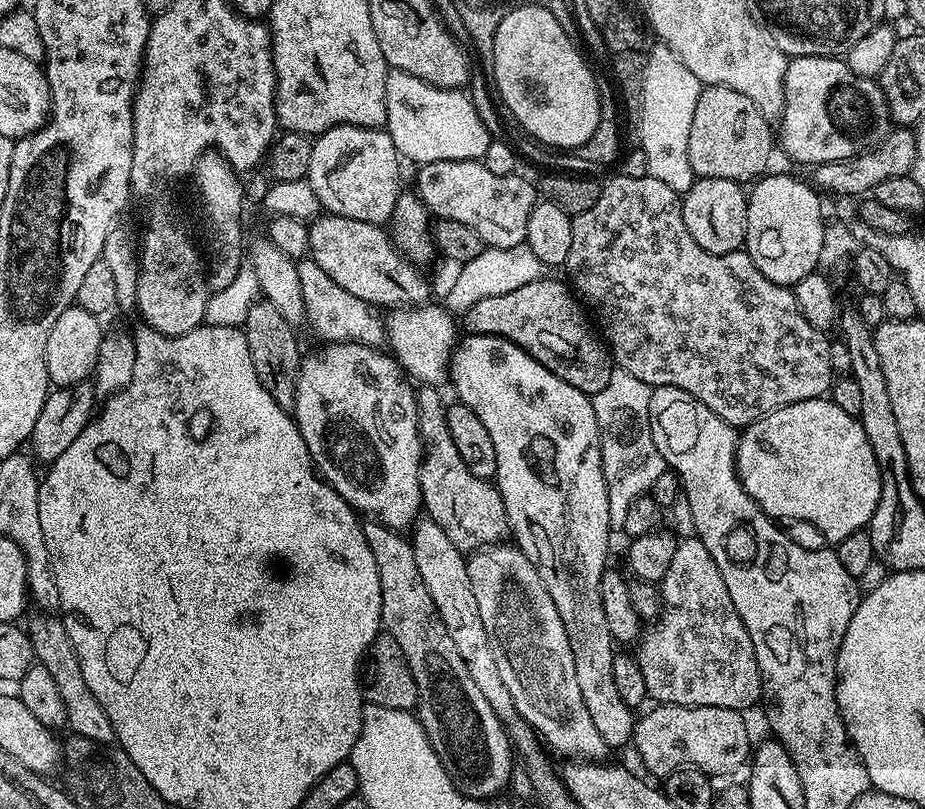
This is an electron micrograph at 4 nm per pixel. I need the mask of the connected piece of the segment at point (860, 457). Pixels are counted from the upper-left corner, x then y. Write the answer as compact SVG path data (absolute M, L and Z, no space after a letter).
M831 398L819 400L807 400L806 402L794 402L790 406L782 406L770 414L763 416L761 420L755 420L739 433L736 441L736 473L740 476L740 485L746 490L746 494L763 510L767 516L771 516L777 522L784 520L801 520L812 528L817 528L825 536L829 545L835 546L842 542L842 538L850 538L850 534L867 529L872 521L874 510L878 506L878 498L882 494L882 482L880 481L880 467L874 458L874 450L870 450L870 442L866 438L866 430L862 430L859 419L841 408Z

